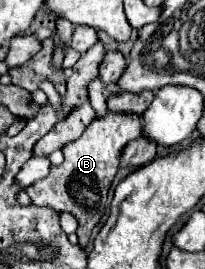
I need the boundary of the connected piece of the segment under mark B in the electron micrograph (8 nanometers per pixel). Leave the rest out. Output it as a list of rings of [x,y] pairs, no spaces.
[[[108,112],[104,118],[92,120],[92,124],[88,124],[88,128],[78,140],[62,148],[64,162],[60,166],[52,166],[46,178],[26,188],[28,196],[32,198],[32,204],[48,206],[54,208],[56,212],[70,212],[72,216],[76,216],[78,220],[76,234],[80,248],[88,246],[92,228],[100,224],[106,212],[106,196],[118,172],[118,160],[124,146],[136,140],[140,134],[142,134],[142,120],[138,116]]]

